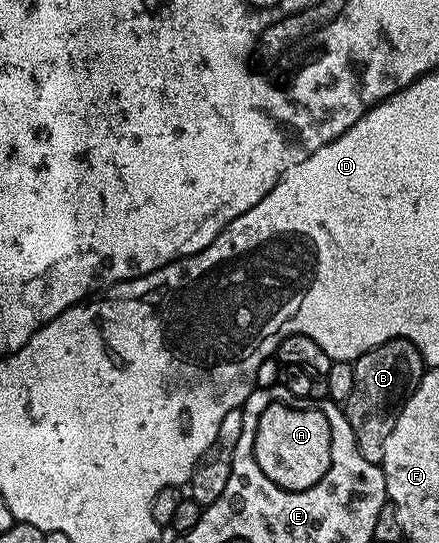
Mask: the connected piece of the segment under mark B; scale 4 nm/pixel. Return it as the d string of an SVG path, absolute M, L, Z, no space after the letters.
M392 339L363 353L353 360L352 365L355 382L343 410L351 425L351 433L355 433L359 453L363 453L367 461L379 465L383 461L383 445L395 425L397 414L421 380L423 360L421 354L405 339Z

